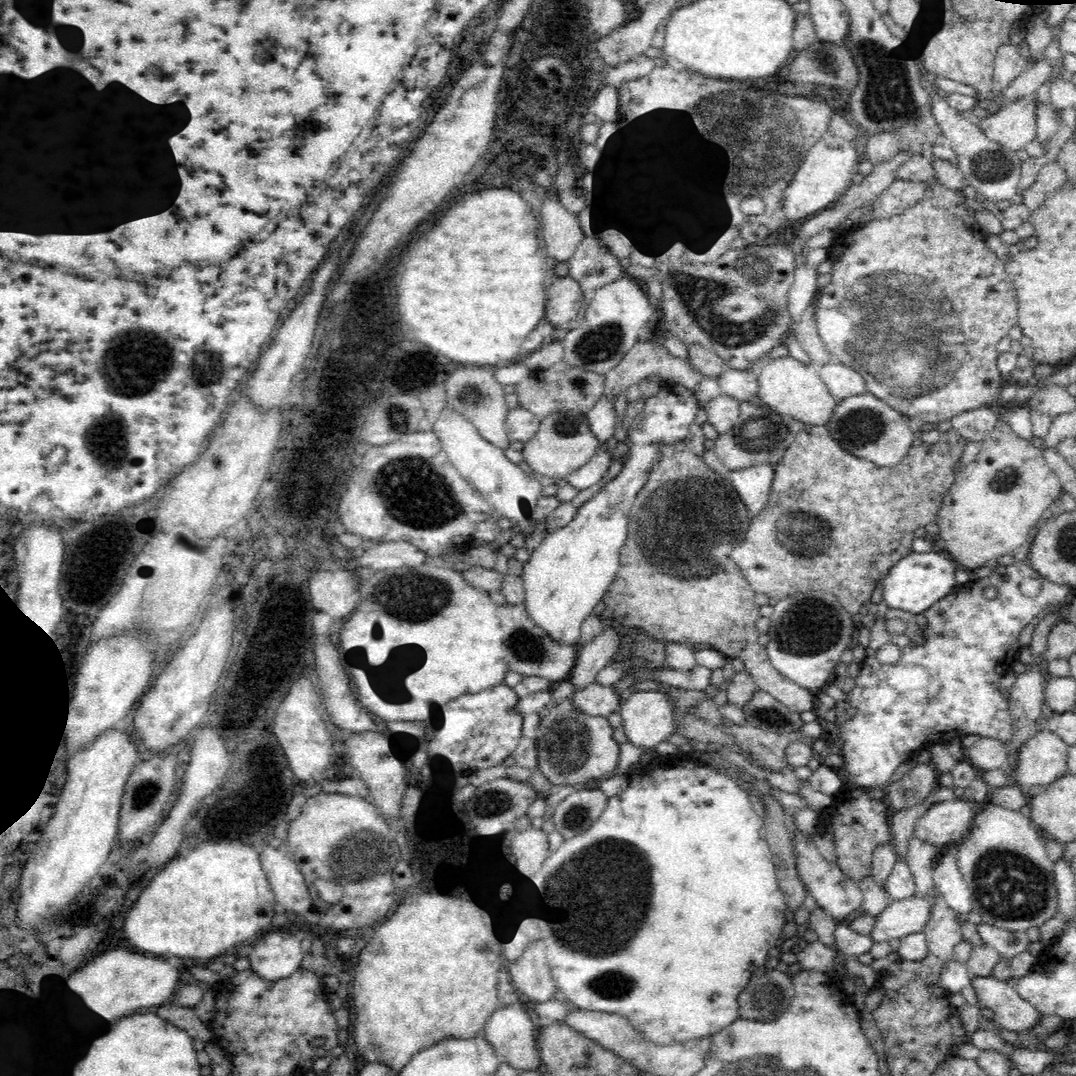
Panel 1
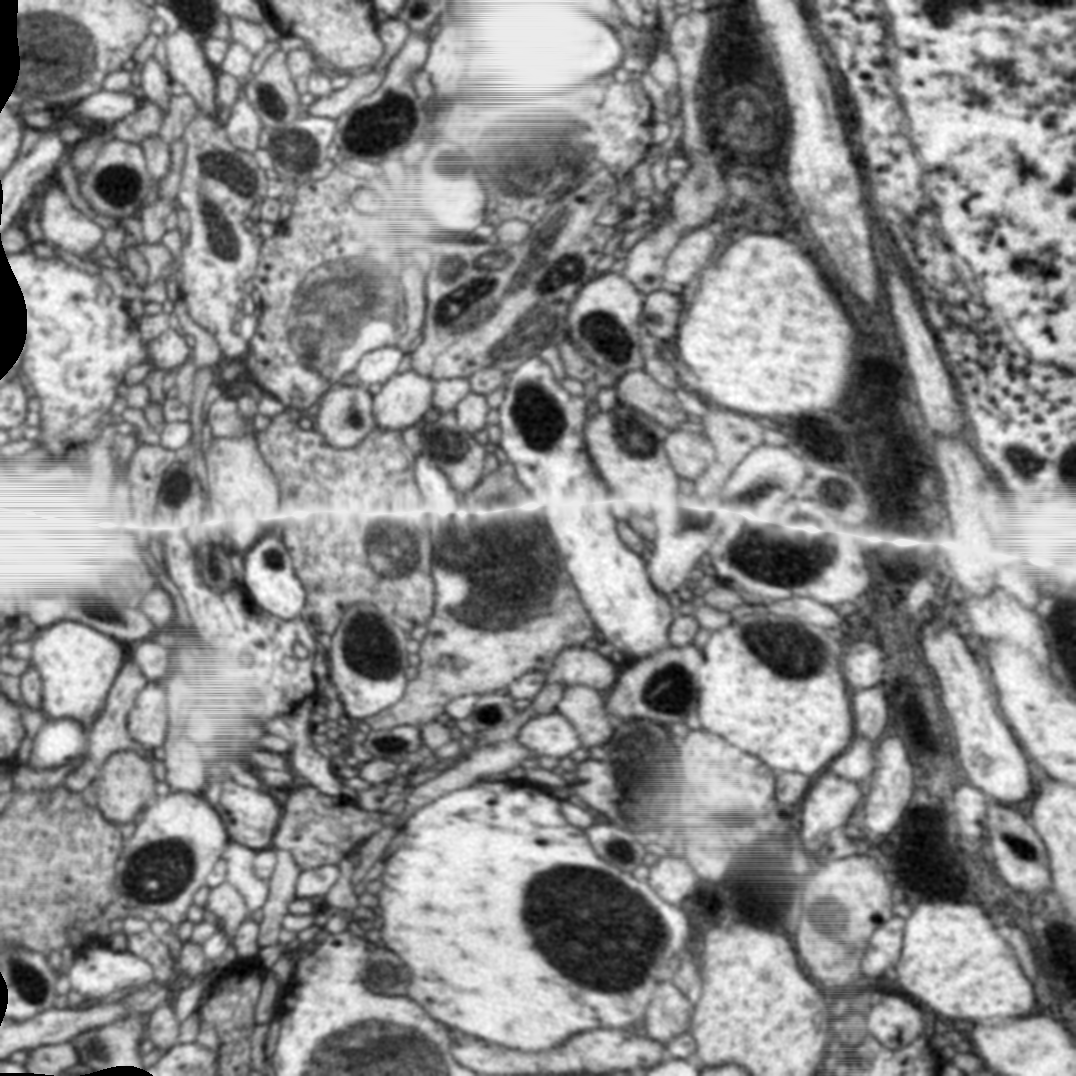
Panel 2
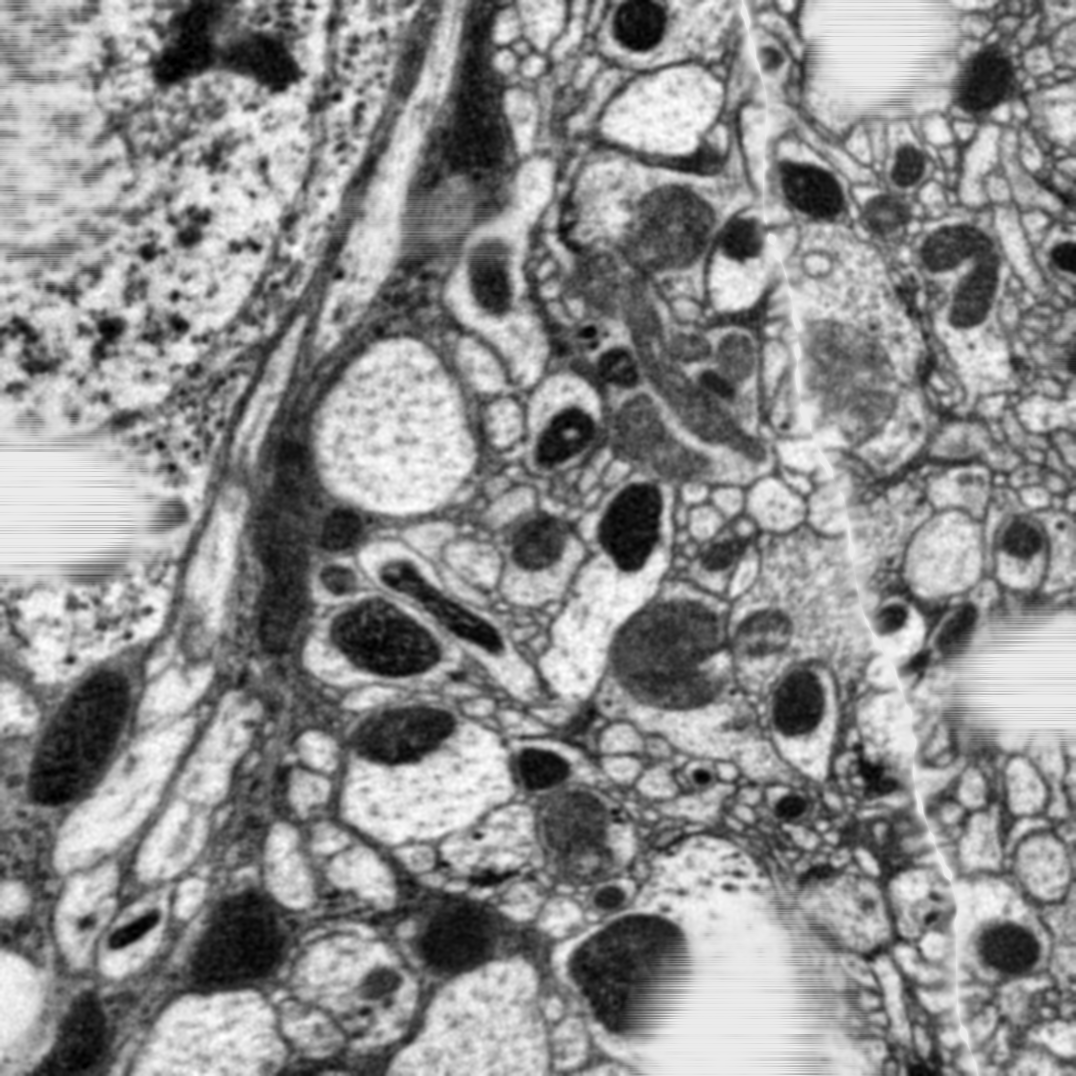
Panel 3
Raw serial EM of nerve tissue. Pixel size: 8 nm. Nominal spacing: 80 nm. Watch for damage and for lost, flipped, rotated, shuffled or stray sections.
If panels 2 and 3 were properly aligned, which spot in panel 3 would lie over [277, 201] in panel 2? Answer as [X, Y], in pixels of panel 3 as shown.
[904, 270]

